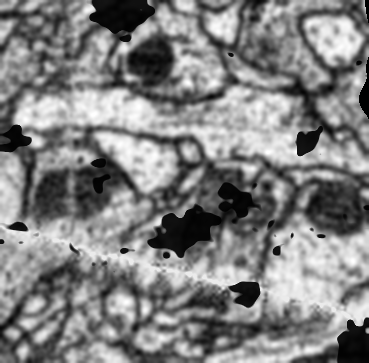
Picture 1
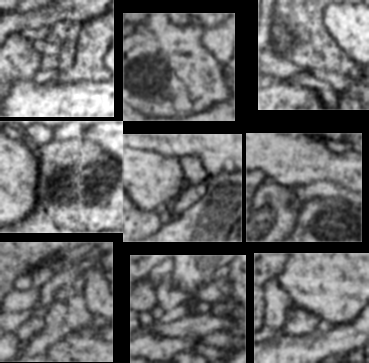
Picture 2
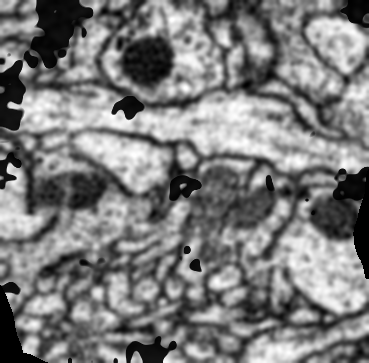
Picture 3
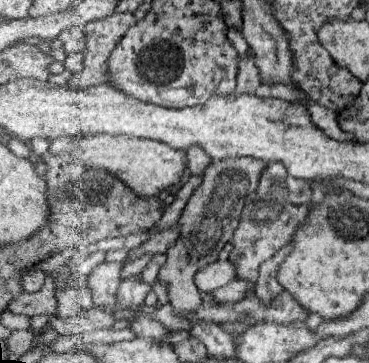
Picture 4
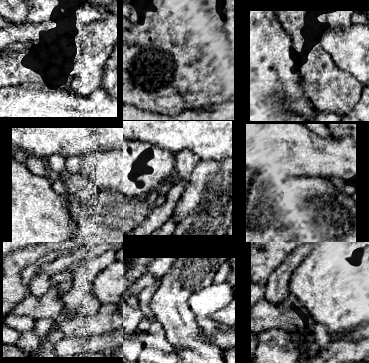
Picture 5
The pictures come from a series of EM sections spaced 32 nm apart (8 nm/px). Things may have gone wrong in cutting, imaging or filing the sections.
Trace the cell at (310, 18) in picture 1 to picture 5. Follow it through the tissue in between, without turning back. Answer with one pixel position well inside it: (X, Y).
(360, 51)

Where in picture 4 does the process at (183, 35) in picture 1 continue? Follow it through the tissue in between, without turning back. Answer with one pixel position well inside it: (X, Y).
(179, 56)

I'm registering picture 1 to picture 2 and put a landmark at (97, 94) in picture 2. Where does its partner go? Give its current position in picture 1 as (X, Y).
(98, 96)

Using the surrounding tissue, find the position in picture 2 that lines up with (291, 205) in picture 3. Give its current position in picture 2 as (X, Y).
(295, 218)

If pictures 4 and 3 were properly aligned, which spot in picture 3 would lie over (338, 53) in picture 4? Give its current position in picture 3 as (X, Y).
(326, 51)

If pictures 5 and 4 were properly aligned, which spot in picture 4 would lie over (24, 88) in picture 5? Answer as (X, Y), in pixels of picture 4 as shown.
(25, 84)

